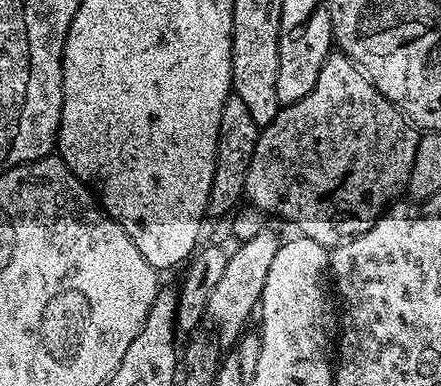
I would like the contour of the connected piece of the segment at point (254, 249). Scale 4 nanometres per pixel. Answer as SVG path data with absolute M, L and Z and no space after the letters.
M264 228L256 232L249 240L239 242L236 245L236 250L232 249L228 253L225 272L221 276L221 280L217 280L217 288L213 288L213 296L209 296L208 298L206 313L209 322L211 318L212 324L215 325L216 336L214 335L214 337L217 339L220 347L234 347L244 331L248 329L247 321L250 318L252 321L253 315L256 313L259 305L259 297L263 295L263 289L265 288L265 276L269 276L269 264L273 264L273 256L277 256L280 245L281 238L278 238L270 228Z

